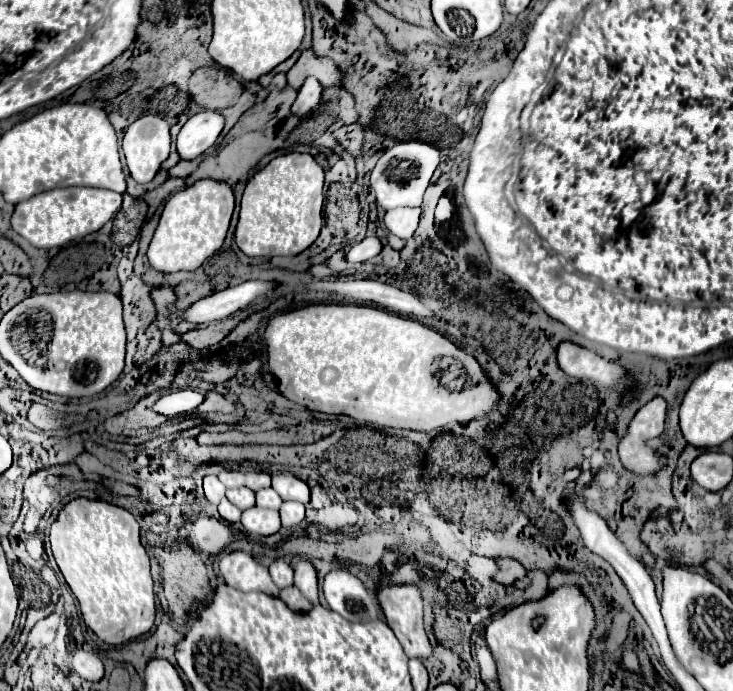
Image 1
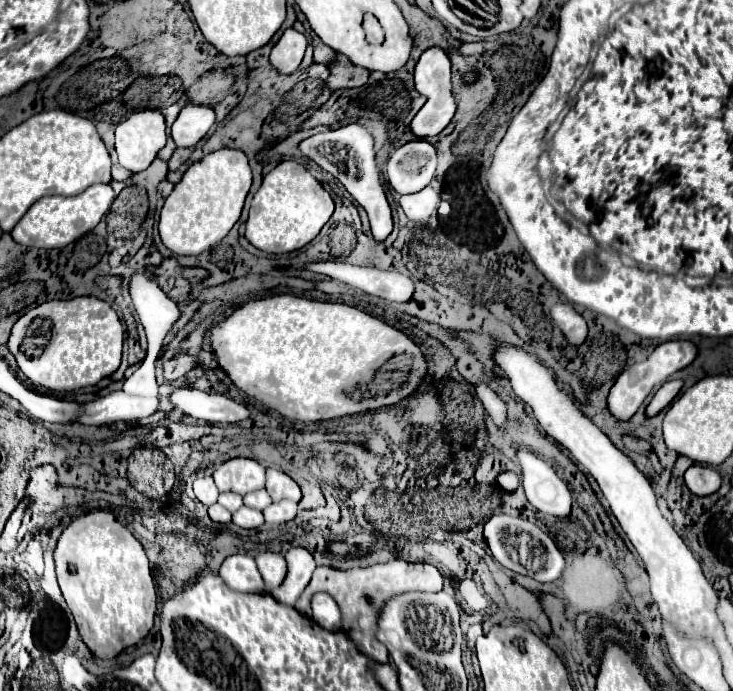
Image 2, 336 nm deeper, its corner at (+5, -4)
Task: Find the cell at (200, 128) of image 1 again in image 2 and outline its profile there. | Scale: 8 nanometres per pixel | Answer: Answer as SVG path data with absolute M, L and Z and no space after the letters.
M184 106L172 124L172 138L178 148L194 148L214 124L210 106Z

